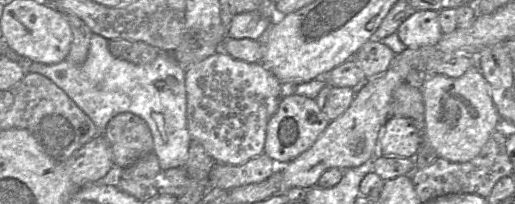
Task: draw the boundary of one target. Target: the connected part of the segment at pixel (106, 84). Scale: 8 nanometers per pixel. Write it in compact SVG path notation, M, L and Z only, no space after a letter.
M93 34L90 39L87 58L81 65L73 64L67 60L57 64L43 64L25 60L26 70L39 73L50 79L93 121L100 132L103 132L108 122L119 113L131 112L141 117L151 131L154 143L153 152L158 158L160 169L167 170L182 167L188 159L188 151L192 140L186 117L186 68L183 68L177 62L173 52L166 51L159 51L159 55L153 62L143 65L117 59L109 51L109 40L98 34Z

